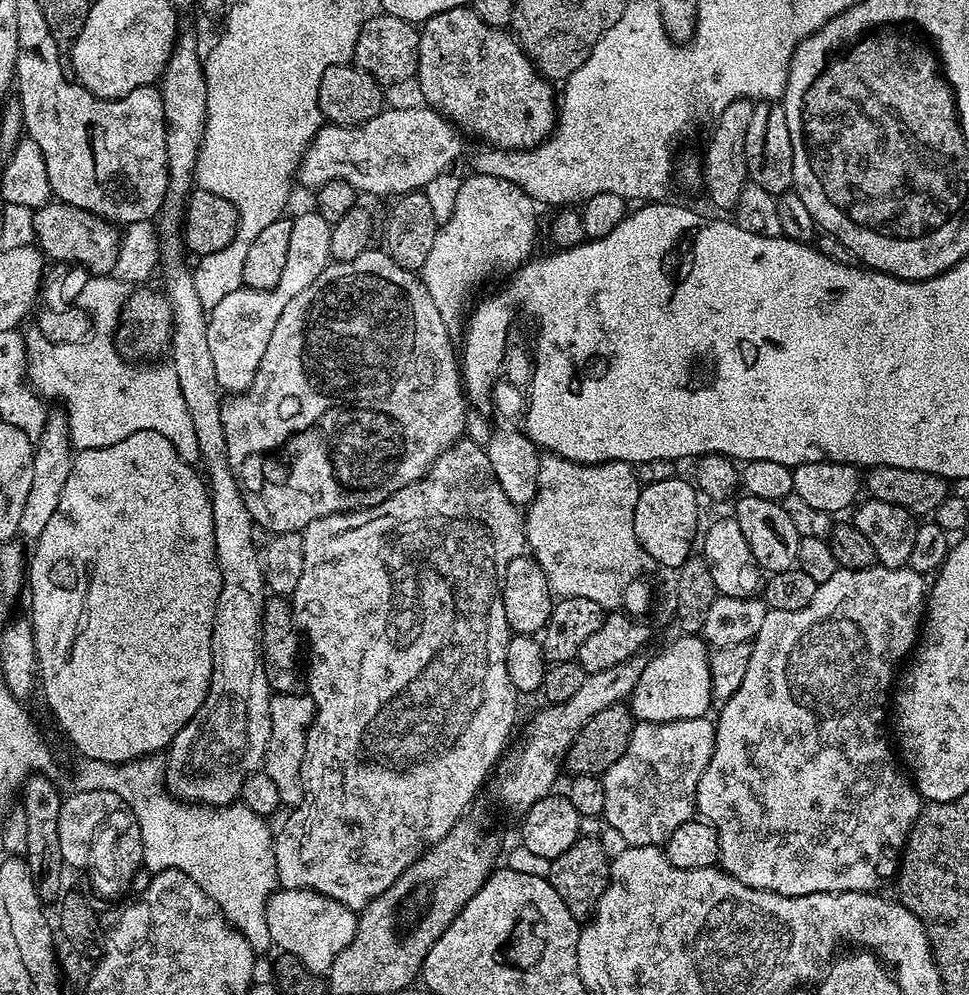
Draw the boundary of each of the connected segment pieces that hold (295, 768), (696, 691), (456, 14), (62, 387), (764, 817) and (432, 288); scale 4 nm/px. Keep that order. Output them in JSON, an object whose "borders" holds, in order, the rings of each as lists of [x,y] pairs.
{"borders":[[[[293,690],[273,695],[270,702],[270,742],[264,755],[262,771],[274,782],[281,805],[295,806],[304,799],[304,783],[300,771],[308,734],[315,718],[316,703],[307,691]]],[[[680,634],[673,644],[668,644],[655,657],[646,662],[638,686],[630,697],[632,715],[646,723],[668,723],[682,719],[698,719],[709,715],[713,707],[710,682],[709,645],[696,634]]],[[[465,6],[434,14],[434,18],[423,21],[419,34],[418,66],[414,80],[420,83],[423,103],[427,107],[435,108],[465,133],[473,132],[478,139],[488,143],[485,145],[496,150],[522,152],[526,148],[537,148],[551,136],[558,115],[558,100],[555,95],[552,97],[553,85],[536,71],[511,31],[486,26],[486,22],[482,22],[471,7]]],[[[117,350],[113,354],[106,352],[104,372],[38,372],[38,366],[32,366],[27,372],[27,379],[30,386],[43,399],[57,397],[63,402],[64,413],[68,417],[68,432],[75,449],[84,451],[105,448],[142,430],[152,430],[170,441],[183,461],[193,466],[197,465],[200,460],[200,451],[197,438],[194,437],[190,412],[186,408],[186,400],[178,383],[178,376],[170,364],[154,365],[131,364]]],[[[873,566],[866,569],[837,567],[836,572],[830,574],[830,578],[826,578],[826,582],[816,586],[814,598],[810,598],[810,606],[802,606],[802,610],[770,610],[766,614],[762,630],[758,630],[756,639],[751,643],[752,653],[750,666],[746,666],[746,678],[742,678],[742,686],[738,686],[734,698],[730,698],[730,702],[726,702],[719,709],[720,717],[715,717],[716,738],[713,742],[712,758],[701,775],[696,792],[696,812],[711,824],[712,829],[718,834],[719,867],[734,878],[738,878],[738,882],[779,896],[877,891],[876,883],[880,880],[880,872],[876,867],[880,864],[880,855],[883,854],[884,847],[891,840],[899,841],[907,837],[922,807],[922,797],[916,791],[915,784],[898,763],[893,749],[892,752],[888,749],[888,740],[884,737],[884,707],[887,704],[889,707],[894,677],[902,661],[913,651],[922,628],[922,617],[926,612],[926,580],[925,584],[924,580],[925,577],[921,573],[907,566],[902,568]]],[[[473,173],[469,177],[460,182],[452,214],[445,223],[439,225],[433,247],[420,271],[421,283],[426,286],[438,314],[449,328],[454,328],[459,321],[463,321],[464,308],[472,288],[489,273],[492,274],[500,268],[506,272],[515,271],[529,259],[538,226],[538,206],[521,187],[504,178],[493,178],[489,175]]]]}

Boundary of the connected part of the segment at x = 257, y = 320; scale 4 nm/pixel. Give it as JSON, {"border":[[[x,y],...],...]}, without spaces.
{"border":[[[309,210],[305,216],[295,217],[290,230],[290,250],[286,253],[286,267],[282,269],[282,278],[278,278],[278,286],[266,290],[240,287],[234,294],[226,294],[218,306],[208,312],[208,329],[206,342],[210,342],[210,355],[214,361],[214,375],[218,378],[221,393],[239,394],[247,392],[254,382],[254,374],[258,374],[258,366],[262,366],[262,358],[266,354],[266,346],[270,346],[270,338],[274,335],[274,326],[278,318],[282,318],[282,310],[310,282],[326,270],[332,260],[330,254],[330,234],[332,225],[326,222],[315,211]]]}

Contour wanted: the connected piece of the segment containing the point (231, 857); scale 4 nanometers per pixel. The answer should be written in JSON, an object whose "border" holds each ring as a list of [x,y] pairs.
{"border":[[[155,755],[141,756],[138,760],[128,760],[125,764],[110,764],[108,762],[98,762],[97,760],[79,761],[80,765],[76,768],[76,785],[75,791],[92,791],[92,790],[108,790],[116,794],[121,802],[126,805],[132,814],[135,827],[138,829],[138,835],[143,844],[143,867],[149,868],[149,873],[155,874],[164,872],[168,868],[178,870],[182,874],[186,874],[194,882],[198,882],[198,886],[202,889],[212,901],[220,907],[220,911],[224,913],[229,924],[233,928],[238,929],[246,938],[246,942],[250,942],[252,951],[257,954],[263,954],[267,948],[273,947],[272,939],[270,938],[270,930],[266,927],[266,906],[272,893],[277,891],[278,881],[276,879],[276,841],[274,839],[273,829],[268,829],[269,821],[263,816],[259,816],[254,810],[250,810],[244,803],[237,802],[235,804],[226,804],[223,806],[205,806],[203,804],[189,804],[181,802],[169,792],[168,787],[164,785],[164,766],[163,763]]]}

